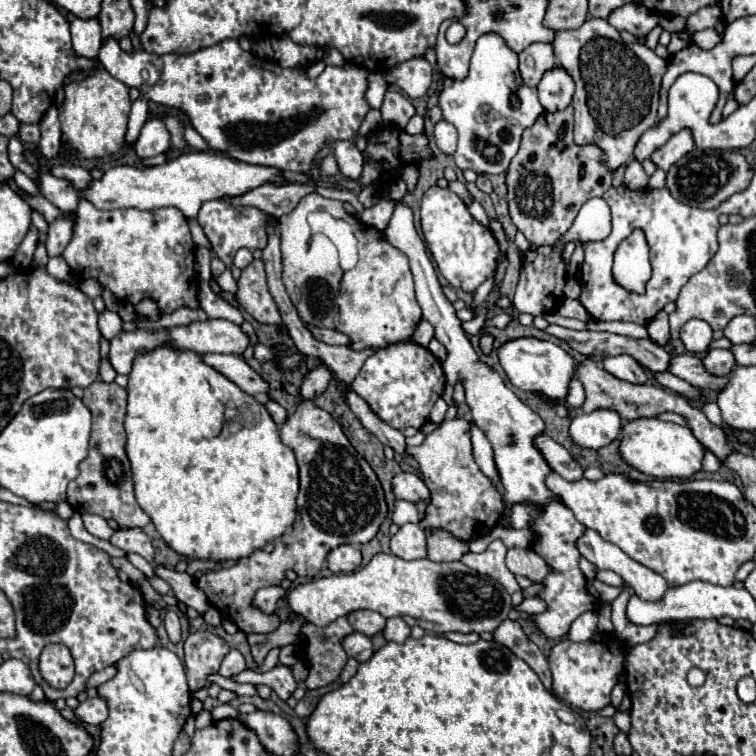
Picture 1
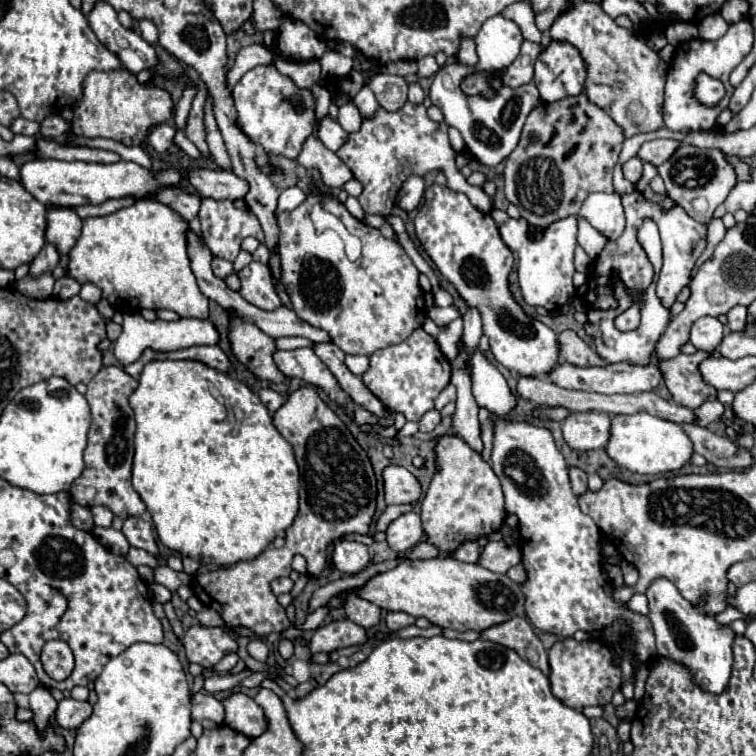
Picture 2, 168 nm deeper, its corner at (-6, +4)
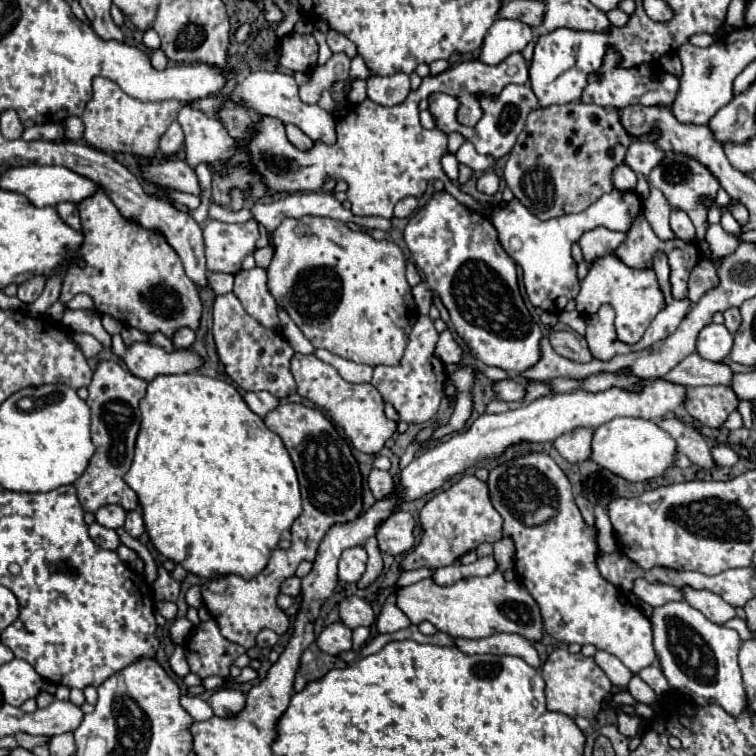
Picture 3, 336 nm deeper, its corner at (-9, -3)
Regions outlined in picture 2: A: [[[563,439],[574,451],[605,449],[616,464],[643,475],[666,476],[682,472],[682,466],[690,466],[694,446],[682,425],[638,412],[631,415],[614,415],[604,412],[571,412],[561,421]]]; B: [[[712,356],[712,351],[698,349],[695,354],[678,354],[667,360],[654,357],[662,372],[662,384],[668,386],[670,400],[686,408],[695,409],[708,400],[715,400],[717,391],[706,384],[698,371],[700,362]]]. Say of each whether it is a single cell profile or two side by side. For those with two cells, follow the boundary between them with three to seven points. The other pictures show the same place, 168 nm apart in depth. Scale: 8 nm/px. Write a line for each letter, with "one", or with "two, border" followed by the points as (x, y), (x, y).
A: two, border (612, 417), (609, 427), (609, 438), (605, 448)
B: one

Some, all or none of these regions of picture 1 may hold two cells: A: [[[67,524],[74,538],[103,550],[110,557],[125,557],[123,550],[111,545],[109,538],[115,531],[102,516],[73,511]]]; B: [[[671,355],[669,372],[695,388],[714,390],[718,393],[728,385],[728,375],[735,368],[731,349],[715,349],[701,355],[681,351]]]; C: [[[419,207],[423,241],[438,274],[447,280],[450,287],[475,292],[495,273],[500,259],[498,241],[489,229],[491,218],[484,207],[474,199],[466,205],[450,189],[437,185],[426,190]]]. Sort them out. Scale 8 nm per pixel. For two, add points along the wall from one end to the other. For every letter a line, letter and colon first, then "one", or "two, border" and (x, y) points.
A: two, border (81, 514), (80, 517), (83, 525), (93, 535), (108, 540)
B: two, border (702, 356), (702, 363), (709, 371), (716, 375), (727, 375)
C: two, border (467, 205), (469, 213), (488, 227)

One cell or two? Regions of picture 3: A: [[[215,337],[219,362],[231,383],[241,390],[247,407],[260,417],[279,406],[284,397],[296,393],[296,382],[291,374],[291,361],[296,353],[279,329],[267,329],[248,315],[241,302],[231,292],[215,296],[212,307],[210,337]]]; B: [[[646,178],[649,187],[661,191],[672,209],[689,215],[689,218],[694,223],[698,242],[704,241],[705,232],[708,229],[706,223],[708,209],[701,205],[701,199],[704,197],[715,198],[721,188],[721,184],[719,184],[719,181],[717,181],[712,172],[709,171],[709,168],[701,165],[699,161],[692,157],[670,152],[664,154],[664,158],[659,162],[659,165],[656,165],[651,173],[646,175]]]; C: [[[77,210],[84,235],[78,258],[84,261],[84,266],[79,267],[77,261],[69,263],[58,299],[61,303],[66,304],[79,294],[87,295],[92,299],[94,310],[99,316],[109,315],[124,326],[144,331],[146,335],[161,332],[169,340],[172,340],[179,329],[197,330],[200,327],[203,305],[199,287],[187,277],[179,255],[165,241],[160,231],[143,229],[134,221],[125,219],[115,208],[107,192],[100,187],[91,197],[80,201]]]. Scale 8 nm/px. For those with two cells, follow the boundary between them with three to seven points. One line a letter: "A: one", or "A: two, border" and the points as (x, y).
A: two, border (243, 392), (247, 390), (266, 390), (280, 400)
B: one
C: one

